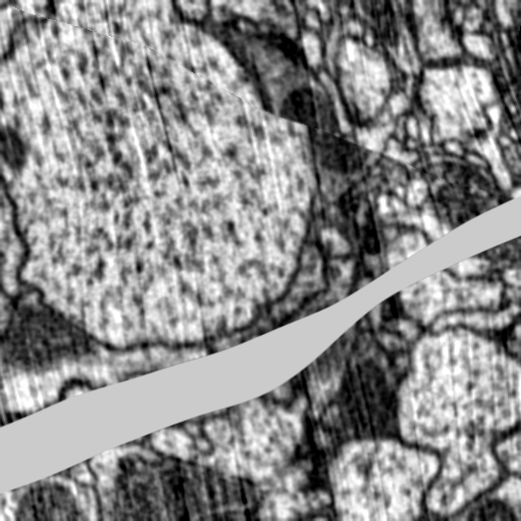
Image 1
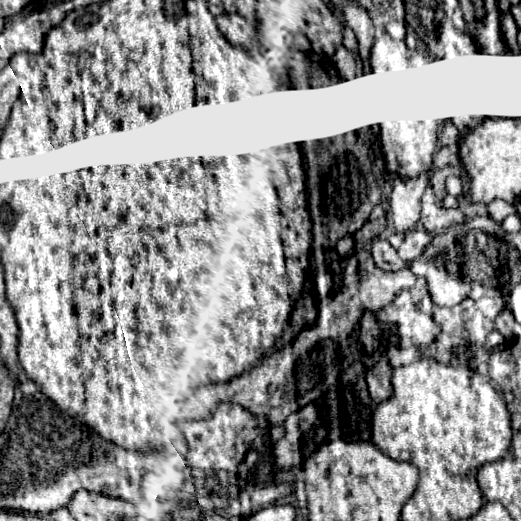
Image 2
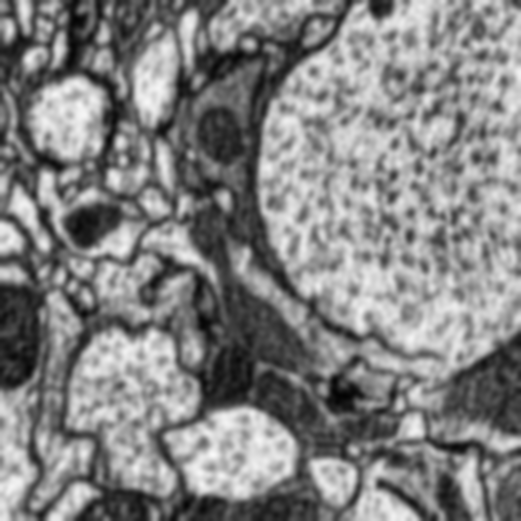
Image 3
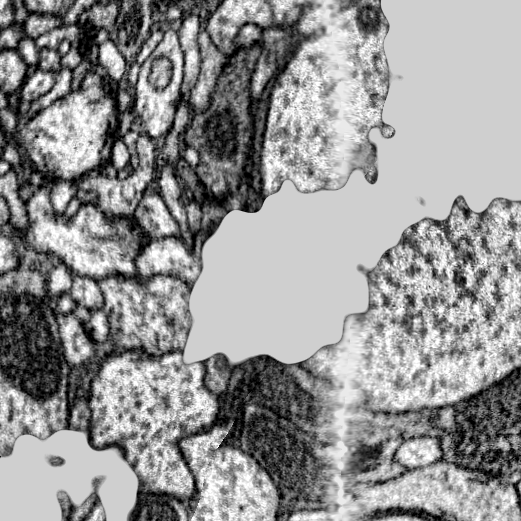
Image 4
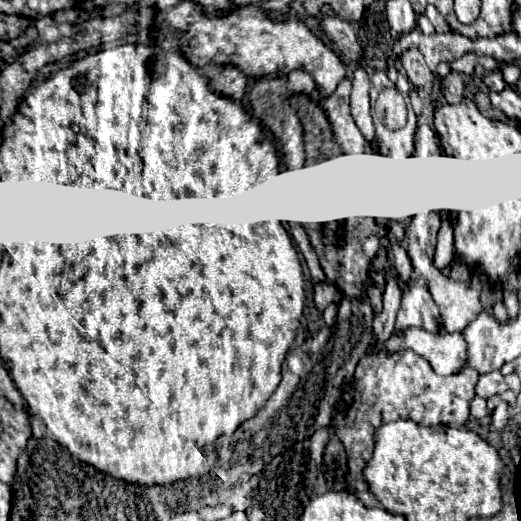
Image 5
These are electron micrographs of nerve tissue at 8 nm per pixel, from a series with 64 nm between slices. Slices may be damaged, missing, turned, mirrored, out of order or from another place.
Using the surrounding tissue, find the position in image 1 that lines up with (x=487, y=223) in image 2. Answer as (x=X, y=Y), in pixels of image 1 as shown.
(x=452, y=162)

